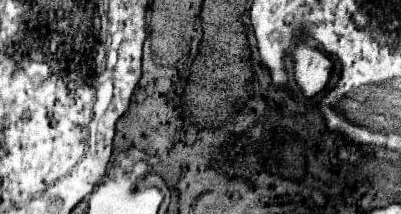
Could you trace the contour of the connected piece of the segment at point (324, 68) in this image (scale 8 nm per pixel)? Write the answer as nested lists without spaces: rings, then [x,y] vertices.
[[[298,43],[294,57],[294,79],[306,97],[322,91],[330,79],[332,61],[312,43]]]

